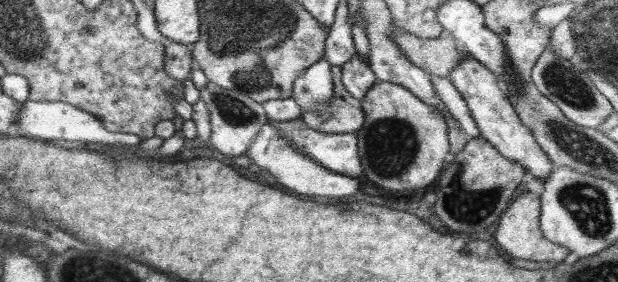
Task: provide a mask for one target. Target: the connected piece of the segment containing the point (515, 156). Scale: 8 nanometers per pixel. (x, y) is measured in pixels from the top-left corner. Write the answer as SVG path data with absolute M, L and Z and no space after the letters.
M468 54L450 71L448 78L457 91L461 92L481 137L493 144L501 155L513 162L520 163L526 171L530 171L534 178L545 182L554 170L554 165L537 143L532 131L518 118L513 104L502 85L499 84L496 75Z

